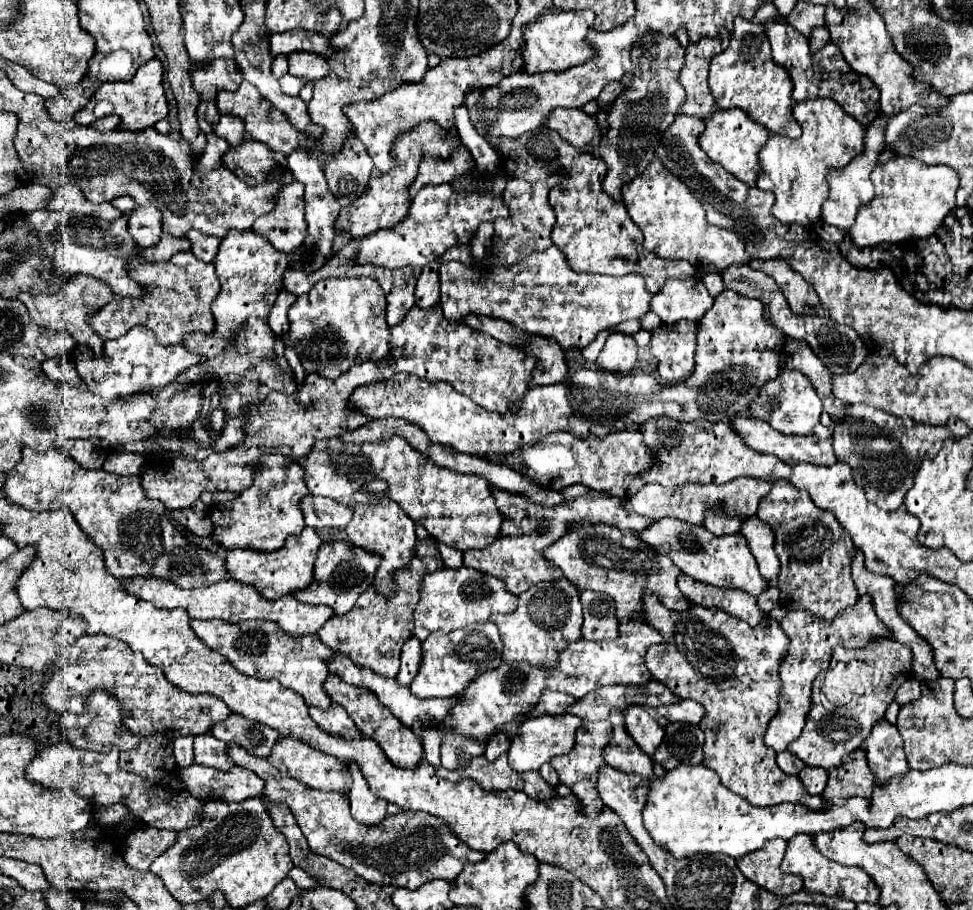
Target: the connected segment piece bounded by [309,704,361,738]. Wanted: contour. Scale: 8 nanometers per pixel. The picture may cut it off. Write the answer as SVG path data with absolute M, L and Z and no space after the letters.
M329 706L329 710L321 710L321 708L309 708L309 716L323 728L329 730L333 734L341 734L345 738L361 738L361 732L357 730L357 726L353 724L353 720L349 718L349 714L345 712L343 706Z

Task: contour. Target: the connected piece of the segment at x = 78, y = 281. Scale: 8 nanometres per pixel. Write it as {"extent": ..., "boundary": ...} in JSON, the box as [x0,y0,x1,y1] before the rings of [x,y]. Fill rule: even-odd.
{"extent":[19,274,113,358],"boundary":[[[71,274],[67,278],[67,282],[59,288],[59,292],[55,292],[55,294],[23,292],[19,296],[19,300],[27,306],[31,320],[37,326],[45,326],[45,328],[53,328],[53,330],[67,330],[77,340],[79,346],[89,346],[93,350],[95,358],[99,358],[103,354],[103,340],[87,324],[87,314],[91,314],[93,310],[111,302],[111,298],[113,298],[111,288],[105,282],[101,282],[93,276],[87,276],[87,274]]]}

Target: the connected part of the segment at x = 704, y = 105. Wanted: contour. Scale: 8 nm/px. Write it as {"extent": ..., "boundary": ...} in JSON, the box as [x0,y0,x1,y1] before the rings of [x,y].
{"extent":[679,42,717,118],"boundary":[[[689,42],[689,46],[685,48],[685,66],[681,68],[681,76],[679,82],[685,88],[687,100],[681,106],[681,114],[687,116],[699,116],[705,118],[707,112],[711,110],[711,106],[715,104],[709,86],[707,86],[707,70],[709,70],[709,58],[711,54],[715,54],[717,48],[713,46],[703,46],[703,42]]]}

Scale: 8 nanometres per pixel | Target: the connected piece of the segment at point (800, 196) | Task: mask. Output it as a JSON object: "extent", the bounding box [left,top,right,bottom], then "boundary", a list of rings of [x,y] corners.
{"extent":[757,98,865,226],"boundary":[[[815,98],[795,104],[795,120],[801,124],[803,134],[799,140],[785,136],[769,136],[767,144],[759,152],[761,174],[757,178],[757,188],[775,194],[773,216],[783,224],[803,224],[811,226],[821,220],[821,206],[829,194],[825,176],[829,170],[847,166],[865,148],[865,126],[861,126],[853,116],[849,116],[831,98]]]}

